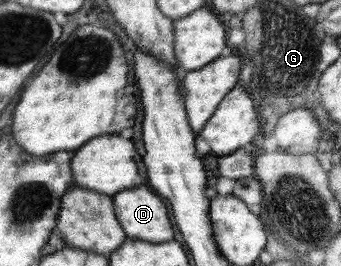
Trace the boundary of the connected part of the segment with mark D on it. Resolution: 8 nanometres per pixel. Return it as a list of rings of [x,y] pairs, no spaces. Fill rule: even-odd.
[[[145,186],[125,189],[114,194],[114,210],[119,210],[119,222],[127,230],[127,239],[158,243],[173,239],[173,228],[167,220],[165,204]]]

